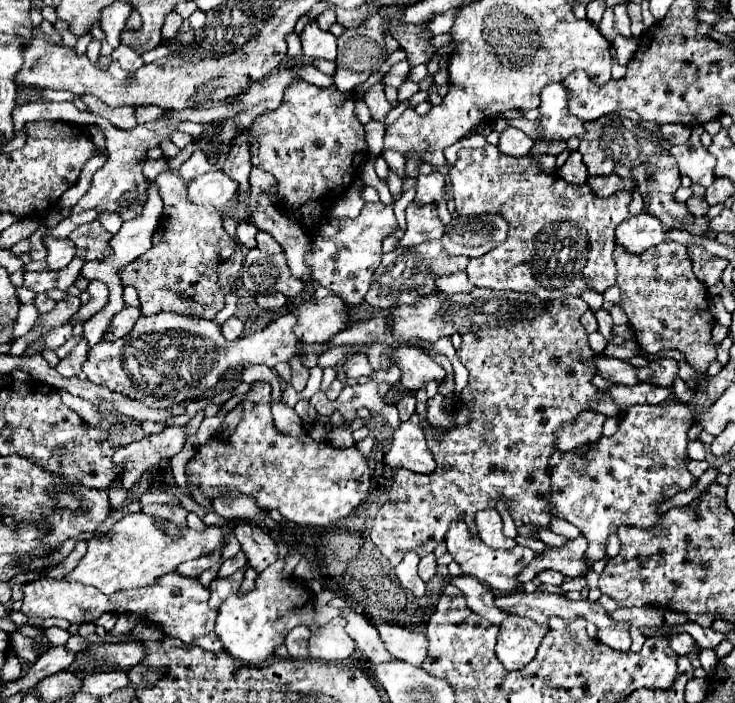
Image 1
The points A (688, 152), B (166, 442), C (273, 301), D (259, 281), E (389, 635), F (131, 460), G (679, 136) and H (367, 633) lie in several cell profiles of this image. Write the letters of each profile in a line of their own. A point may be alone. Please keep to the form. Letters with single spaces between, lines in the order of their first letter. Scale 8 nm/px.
A
B F
C
D
E
G
H

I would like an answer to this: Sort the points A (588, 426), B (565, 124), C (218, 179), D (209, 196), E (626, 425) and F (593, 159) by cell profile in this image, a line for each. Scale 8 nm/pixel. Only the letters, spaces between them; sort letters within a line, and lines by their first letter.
A
B
C D
E
F

